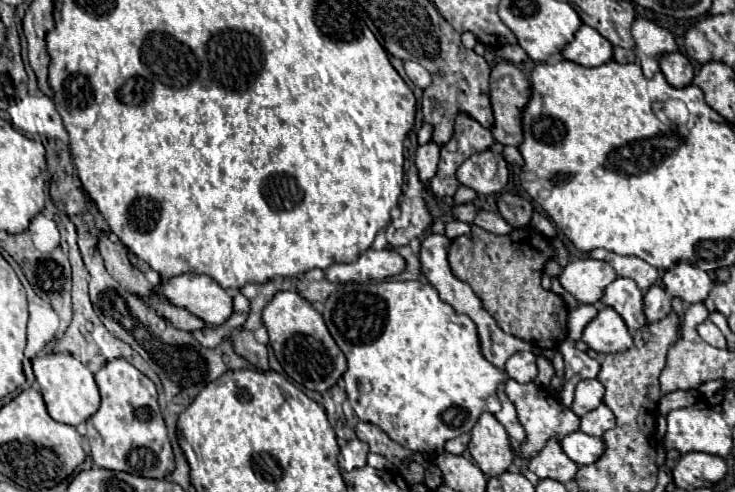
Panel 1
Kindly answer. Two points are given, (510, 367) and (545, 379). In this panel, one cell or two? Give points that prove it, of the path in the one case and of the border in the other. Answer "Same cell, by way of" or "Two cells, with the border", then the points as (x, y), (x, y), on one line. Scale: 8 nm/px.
Two cells, with the border (535, 381), (535, 378), (537, 378), (538, 376), (538, 366), (536, 363), (537, 354)

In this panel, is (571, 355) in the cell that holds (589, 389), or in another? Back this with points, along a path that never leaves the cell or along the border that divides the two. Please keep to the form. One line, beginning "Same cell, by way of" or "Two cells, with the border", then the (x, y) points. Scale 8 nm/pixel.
Two cells, with the border (571, 409), (571, 406), (573, 405), (574, 393), (577, 384), (581, 382), (581, 380), (596, 379)

